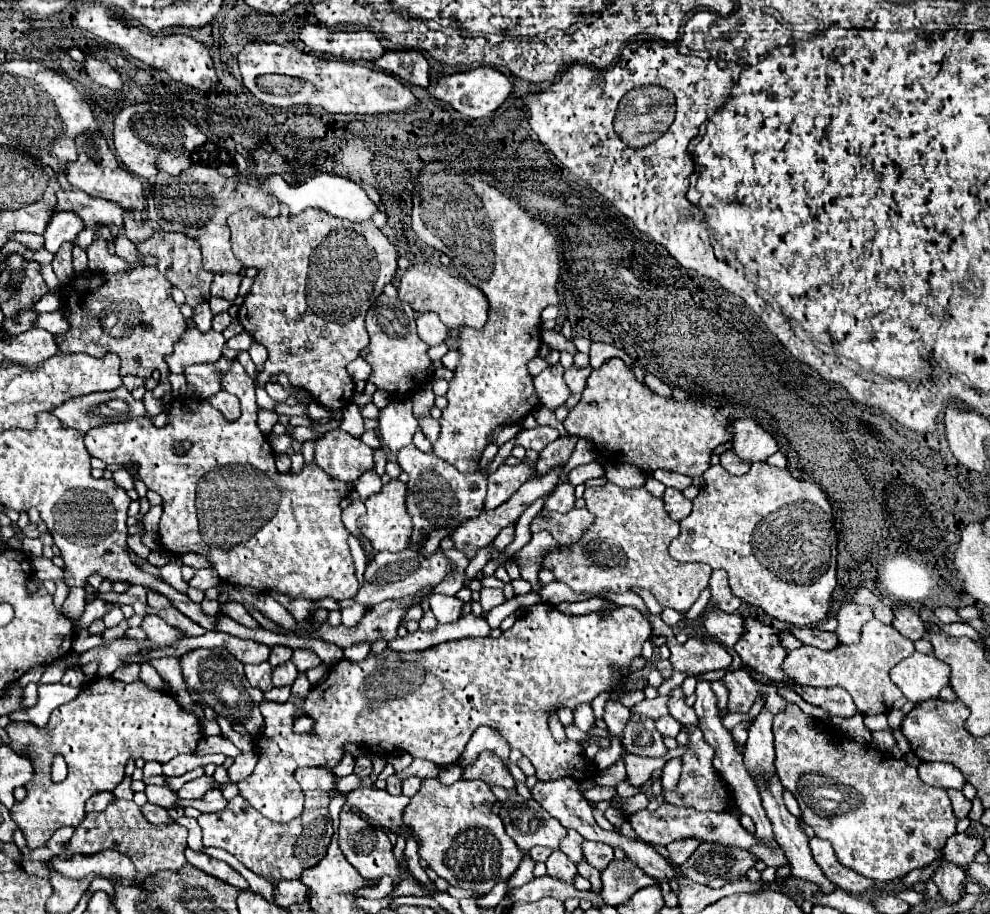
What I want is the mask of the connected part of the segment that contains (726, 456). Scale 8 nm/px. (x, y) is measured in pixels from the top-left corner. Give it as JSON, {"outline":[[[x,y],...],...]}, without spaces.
{"outline":[[[731,449],[721,455],[721,465],[723,465],[731,475],[745,475],[745,473],[749,471],[749,467],[751,467],[749,463],[743,463]]]}

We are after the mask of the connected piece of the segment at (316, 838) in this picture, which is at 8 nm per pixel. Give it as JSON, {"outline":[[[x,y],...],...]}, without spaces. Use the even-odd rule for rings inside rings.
{"outline":[[[301,767],[299,771],[295,771],[295,779],[299,781],[305,793],[305,809],[297,819],[289,823],[271,823],[269,819],[259,817],[259,811],[255,811],[241,795],[237,795],[227,803],[223,811],[203,813],[197,819],[203,829],[203,845],[221,847],[229,851],[245,867],[265,877],[267,881],[299,879],[301,871],[319,863],[333,835],[331,817],[327,813],[329,789],[333,787],[333,775],[325,767]]]}

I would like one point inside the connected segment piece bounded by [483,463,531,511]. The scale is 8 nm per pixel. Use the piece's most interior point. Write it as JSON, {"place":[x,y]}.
{"place":[506,480]}

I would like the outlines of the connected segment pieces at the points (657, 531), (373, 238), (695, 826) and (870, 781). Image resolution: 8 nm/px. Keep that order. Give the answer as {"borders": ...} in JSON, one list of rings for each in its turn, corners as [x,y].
{"borders":[[[[607,481],[605,485],[587,489],[587,509],[595,515],[595,521],[587,527],[583,537],[577,543],[551,549],[543,557],[541,567],[553,571],[555,579],[569,585],[577,595],[581,593],[601,595],[611,591],[625,593],[625,591],[631,591],[631,587],[639,587],[653,593],[653,597],[659,601],[661,607],[671,607],[681,613],[689,611],[689,607],[699,599],[701,591],[709,585],[711,567],[703,563],[679,563],[669,555],[667,547],[669,547],[669,541],[679,535],[679,523],[667,515],[663,499],[651,495],[645,487],[623,489]]],[[[243,209],[229,217],[229,229],[235,257],[245,267],[257,269],[253,287],[237,315],[243,329],[269,351],[257,385],[265,386],[271,377],[285,373],[291,385],[307,389],[323,407],[331,411],[345,409],[355,393],[355,381],[349,377],[345,367],[357,359],[361,349],[369,343],[365,315],[397,271],[395,245],[377,229],[373,221],[351,223],[335,219],[319,209],[307,209],[299,215],[287,217],[279,215],[275,219],[267,219],[257,211]]],[[[663,803],[661,807],[657,807],[655,811],[649,809],[641,809],[633,815],[627,815],[627,821],[631,823],[631,827],[635,829],[635,833],[639,837],[643,837],[647,843],[651,845],[669,845],[675,839],[697,839],[701,843],[719,843],[723,847],[739,847],[749,851],[751,855],[755,855],[759,861],[763,861],[765,865],[773,865],[779,867],[779,863],[787,863],[783,851],[771,851],[769,847],[763,847],[763,843],[759,843],[753,833],[745,831],[739,823],[739,817],[731,815],[729,811],[697,811],[693,807],[679,807],[679,805],[671,805],[671,803]]],[[[745,667],[727,671],[721,679],[729,689],[729,713],[749,711],[753,703],[763,697],[763,707],[773,713],[775,735],[775,771],[785,789],[789,789],[801,807],[801,819],[811,825],[819,839],[827,839],[839,863],[859,875],[875,881],[891,881],[907,875],[917,867],[925,867],[935,861],[943,849],[943,843],[955,833],[957,819],[951,809],[951,801],[945,789],[927,785],[919,779],[917,767],[909,765],[903,757],[897,759],[891,753],[883,753],[871,745],[861,745],[833,727],[819,723],[805,715],[795,703],[785,701],[773,683],[759,683]]]]}

